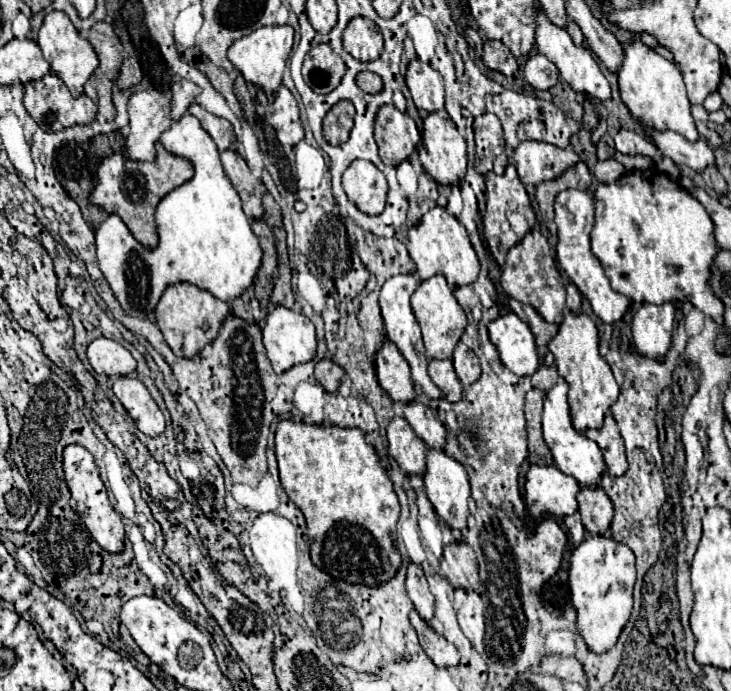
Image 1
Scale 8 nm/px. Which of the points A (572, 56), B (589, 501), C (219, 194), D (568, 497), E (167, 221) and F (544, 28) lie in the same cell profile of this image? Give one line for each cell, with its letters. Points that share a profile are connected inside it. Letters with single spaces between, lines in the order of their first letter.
A F
B
C E
D

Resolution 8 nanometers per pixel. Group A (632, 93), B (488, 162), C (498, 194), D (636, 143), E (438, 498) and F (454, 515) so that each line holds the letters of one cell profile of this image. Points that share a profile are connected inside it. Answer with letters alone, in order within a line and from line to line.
A
B
C
D
E F

